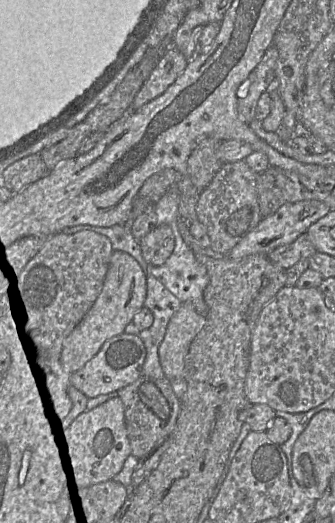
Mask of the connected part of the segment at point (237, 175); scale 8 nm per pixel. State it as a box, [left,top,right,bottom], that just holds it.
[196,160,263,255]

